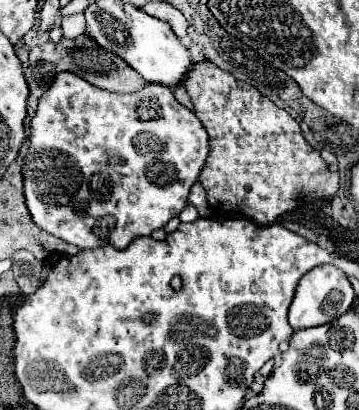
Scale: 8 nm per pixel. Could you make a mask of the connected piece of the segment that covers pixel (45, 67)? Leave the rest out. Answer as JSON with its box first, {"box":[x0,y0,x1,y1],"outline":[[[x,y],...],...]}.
{"box":[26,35,146,135],"outline":[[[80,35],[76,39],[66,39],[62,37],[58,43],[44,43],[44,45],[36,45],[30,49],[30,67],[26,69],[26,81],[30,87],[30,99],[28,99],[28,119],[26,119],[26,135],[30,135],[30,119],[36,111],[36,101],[40,99],[40,95],[48,89],[48,85],[52,83],[52,79],[56,77],[56,73],[60,71],[70,71],[80,75],[82,79],[86,79],[88,83],[106,89],[106,91],[114,91],[114,93],[134,93],[140,91],[146,81],[132,69],[128,67],[118,55],[114,55],[112,51],[104,51],[102,47],[96,45],[96,41],[88,35]]]}

